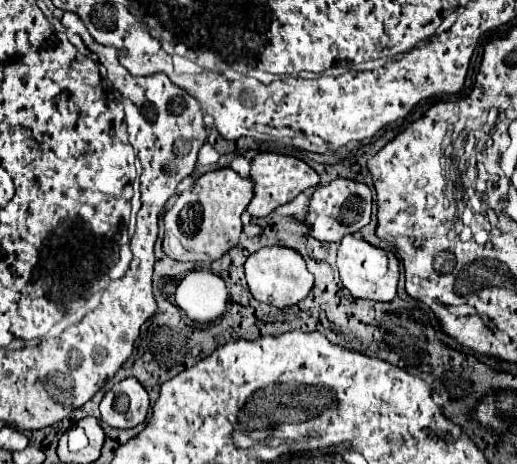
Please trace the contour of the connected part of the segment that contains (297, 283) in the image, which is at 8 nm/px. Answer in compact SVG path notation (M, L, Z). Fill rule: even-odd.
M266 246L250 254L250 258L244 264L244 270L246 270L246 280L252 296L260 302L266 302L278 308L286 308L304 300L312 290L312 282L314 282L302 254L288 246Z

